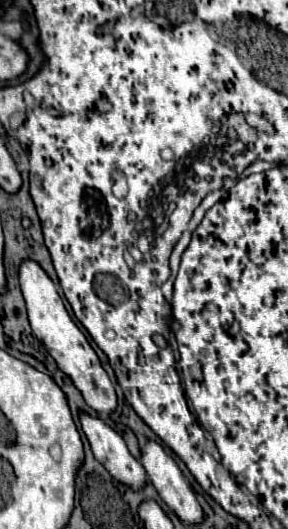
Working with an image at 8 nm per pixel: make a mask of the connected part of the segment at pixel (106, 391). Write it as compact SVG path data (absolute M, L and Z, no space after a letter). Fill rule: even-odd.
M25 260L19 268L19 282L21 282L23 298L27 302L31 330L39 338L39 342L45 346L45 350L53 356L53 360L57 362L57 368L73 380L75 388L83 394L89 408L93 408L97 414L113 414L117 410L117 392L107 372L103 370L99 356L87 342L85 334L77 328L75 322L71 322L71 316L65 310L65 304L61 296L57 294L57 288L51 282L51 278L43 272L43 268L37 262Z

